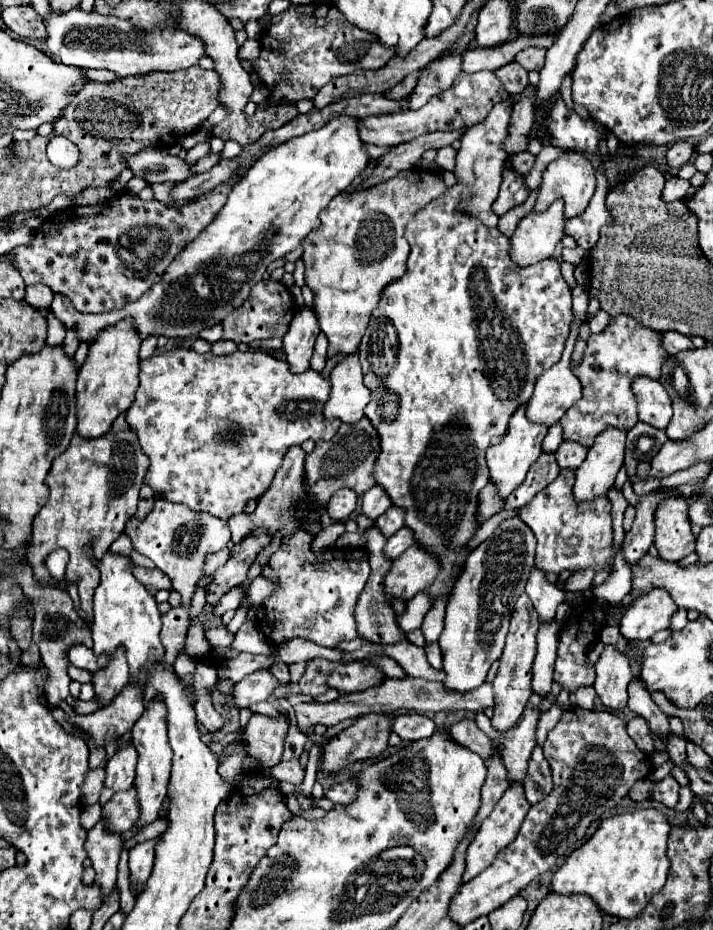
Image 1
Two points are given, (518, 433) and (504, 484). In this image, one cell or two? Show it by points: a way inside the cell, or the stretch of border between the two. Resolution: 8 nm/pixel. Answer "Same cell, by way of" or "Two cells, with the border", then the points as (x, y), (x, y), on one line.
Same cell, by way of (509, 459)

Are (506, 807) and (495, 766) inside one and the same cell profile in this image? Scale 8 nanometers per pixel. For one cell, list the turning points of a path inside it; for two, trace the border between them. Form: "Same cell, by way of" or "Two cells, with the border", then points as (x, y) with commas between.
Two cells, with the border (477, 831), (479, 831), (481, 822), (491, 814), (497, 802), (510, 788), (510, 784)

